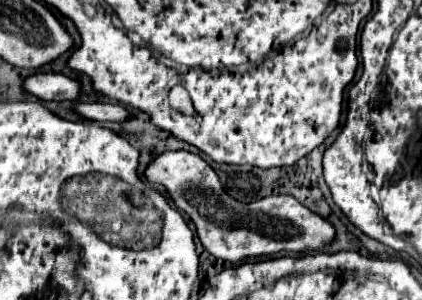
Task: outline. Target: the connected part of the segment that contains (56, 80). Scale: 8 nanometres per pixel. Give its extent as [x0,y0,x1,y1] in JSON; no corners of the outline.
[24,73,80,101]

